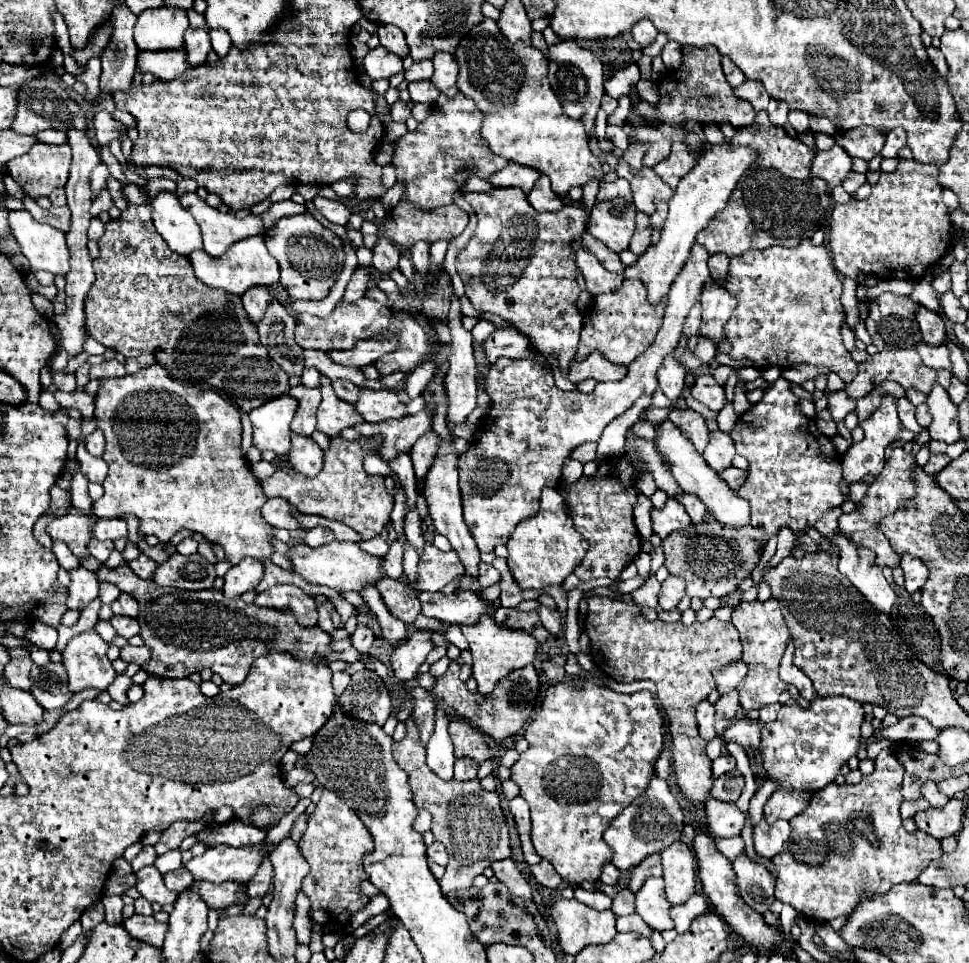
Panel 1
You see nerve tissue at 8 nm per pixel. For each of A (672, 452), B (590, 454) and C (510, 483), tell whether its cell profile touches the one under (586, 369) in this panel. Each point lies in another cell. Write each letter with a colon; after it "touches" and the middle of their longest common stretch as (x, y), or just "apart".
A: apart
B: apart
C: touches (617, 380)

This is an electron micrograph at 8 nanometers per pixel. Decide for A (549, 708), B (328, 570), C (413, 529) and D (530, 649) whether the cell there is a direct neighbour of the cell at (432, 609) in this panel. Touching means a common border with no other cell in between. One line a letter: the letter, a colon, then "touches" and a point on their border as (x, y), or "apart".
A: apart
B: apart
C: apart
D: touches (471, 624)

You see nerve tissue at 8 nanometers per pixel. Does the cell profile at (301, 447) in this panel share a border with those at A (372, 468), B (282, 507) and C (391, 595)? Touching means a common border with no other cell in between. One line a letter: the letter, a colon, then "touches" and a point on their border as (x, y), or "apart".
A: apart
B: apart
C: apart

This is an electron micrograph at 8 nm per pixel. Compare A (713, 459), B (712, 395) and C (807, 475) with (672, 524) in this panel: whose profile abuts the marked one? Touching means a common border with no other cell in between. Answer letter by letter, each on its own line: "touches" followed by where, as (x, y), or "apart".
A: apart
B: apart
C: touches (677, 530)

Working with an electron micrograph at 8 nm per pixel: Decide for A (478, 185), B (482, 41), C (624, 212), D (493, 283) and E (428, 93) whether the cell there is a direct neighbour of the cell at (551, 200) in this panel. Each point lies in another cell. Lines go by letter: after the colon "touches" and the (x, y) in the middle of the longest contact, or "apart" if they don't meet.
A: apart
B: touches (552, 187)
C: apart
D: touches (543, 210)
E: apart

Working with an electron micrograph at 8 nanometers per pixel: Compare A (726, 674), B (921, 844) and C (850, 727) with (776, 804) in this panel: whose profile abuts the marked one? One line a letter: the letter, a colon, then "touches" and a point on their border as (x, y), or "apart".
A: apart
B: touches (803, 810)
C: touches (796, 791)

